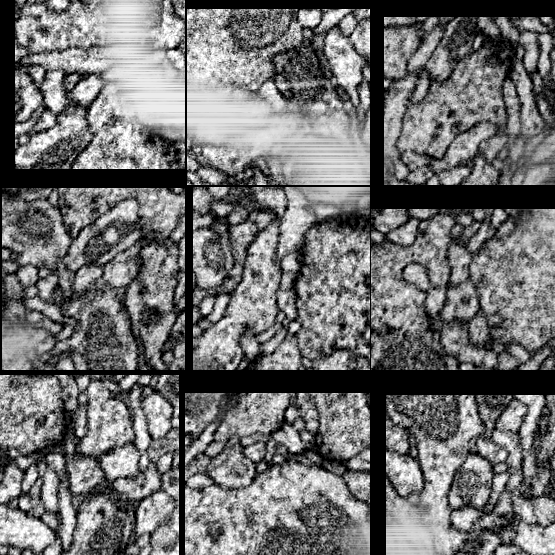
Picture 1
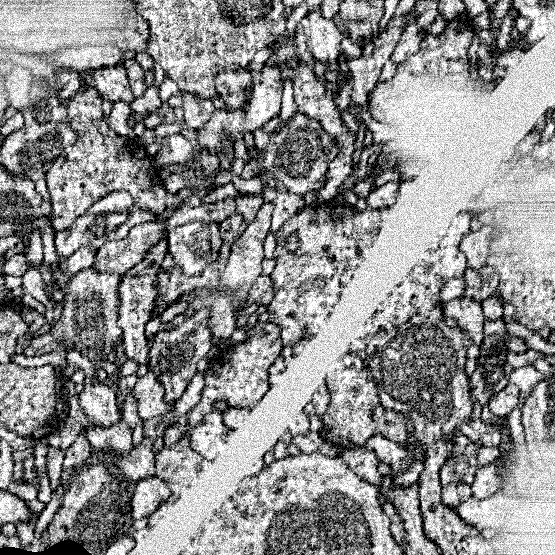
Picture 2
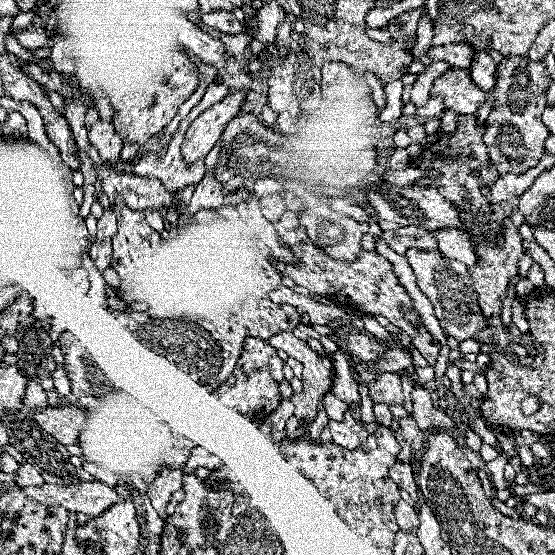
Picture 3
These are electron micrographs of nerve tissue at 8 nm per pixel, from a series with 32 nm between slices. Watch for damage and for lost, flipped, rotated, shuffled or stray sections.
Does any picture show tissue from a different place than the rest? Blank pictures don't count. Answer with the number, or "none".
none

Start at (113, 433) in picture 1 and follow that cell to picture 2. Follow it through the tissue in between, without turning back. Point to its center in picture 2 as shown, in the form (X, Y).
(100, 405)

